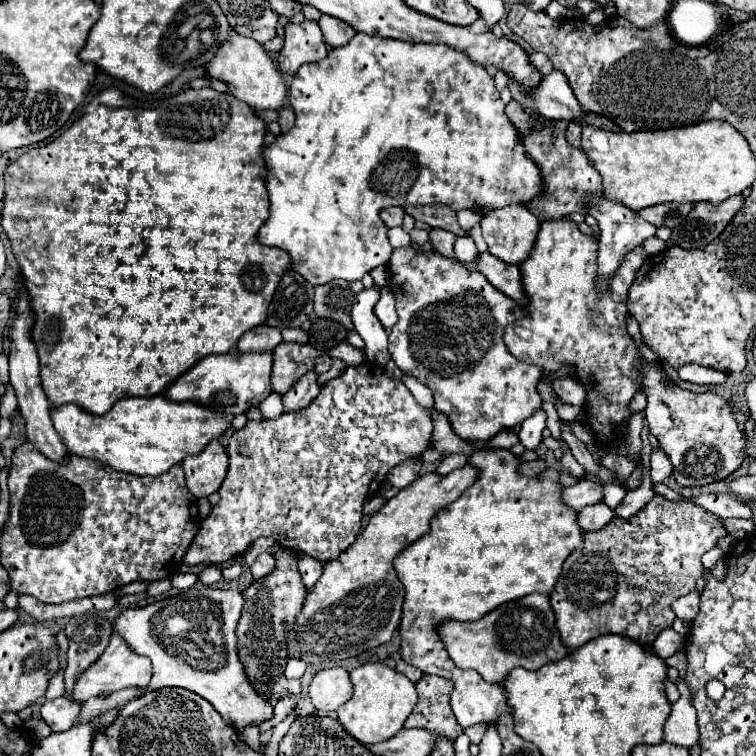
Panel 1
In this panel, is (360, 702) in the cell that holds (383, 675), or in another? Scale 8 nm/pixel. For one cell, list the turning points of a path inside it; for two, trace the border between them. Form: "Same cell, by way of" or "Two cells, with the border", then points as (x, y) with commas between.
Same cell, by way of (372, 691)

